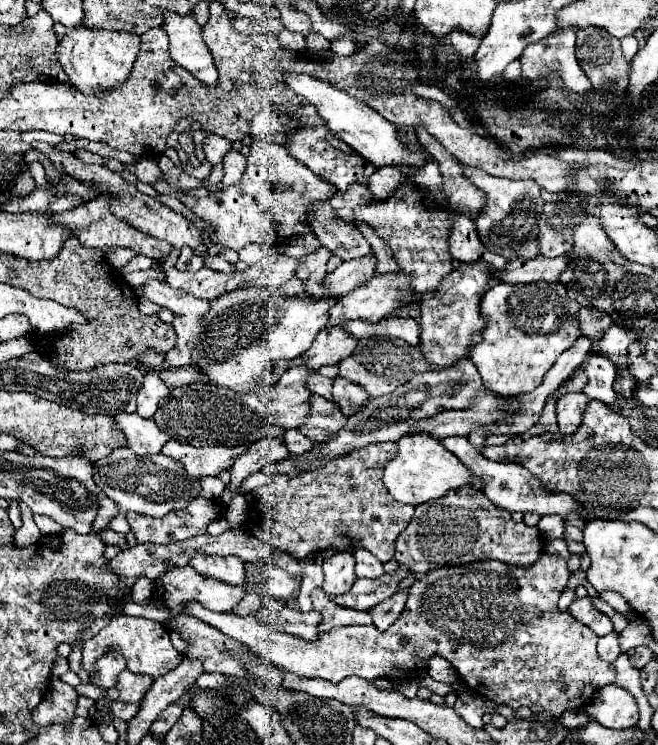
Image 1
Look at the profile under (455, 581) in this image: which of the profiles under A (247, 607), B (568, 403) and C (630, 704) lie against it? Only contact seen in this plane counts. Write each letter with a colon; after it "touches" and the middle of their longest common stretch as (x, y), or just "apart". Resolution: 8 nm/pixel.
A: touches (243, 615)
B: apart
C: touches (596, 691)

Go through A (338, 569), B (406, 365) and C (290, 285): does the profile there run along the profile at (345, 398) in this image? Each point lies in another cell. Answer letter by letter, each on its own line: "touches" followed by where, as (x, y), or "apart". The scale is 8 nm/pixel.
A: apart
B: touches (357, 385)
C: apart

